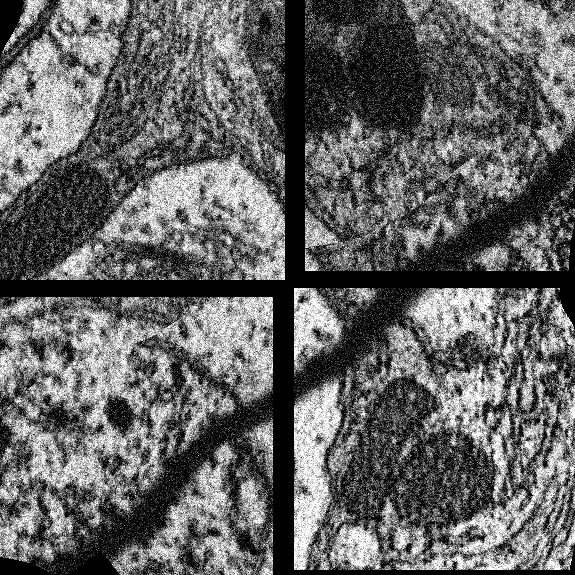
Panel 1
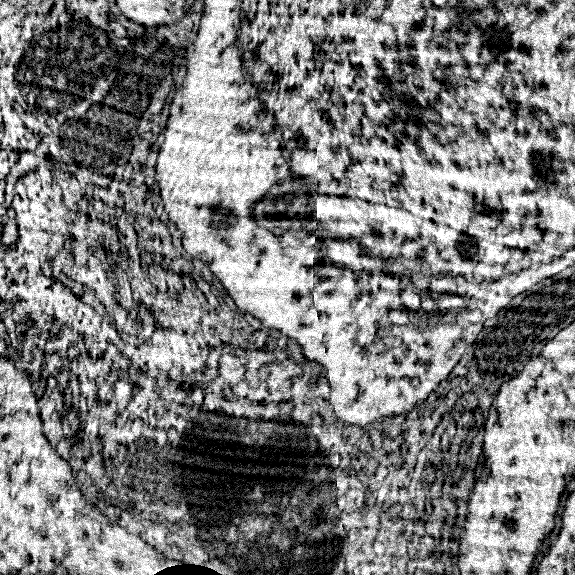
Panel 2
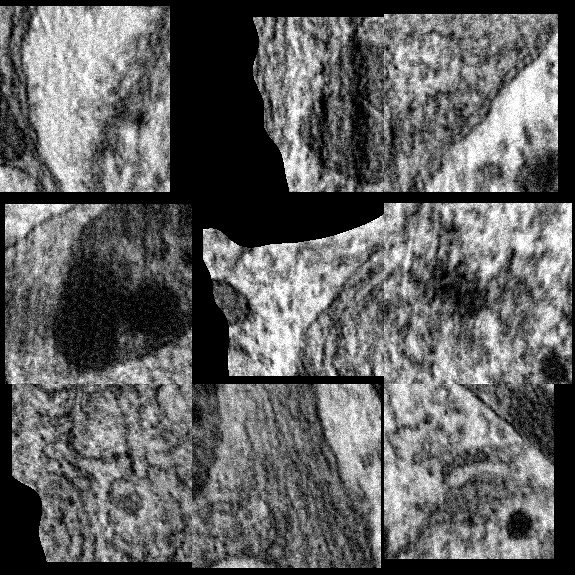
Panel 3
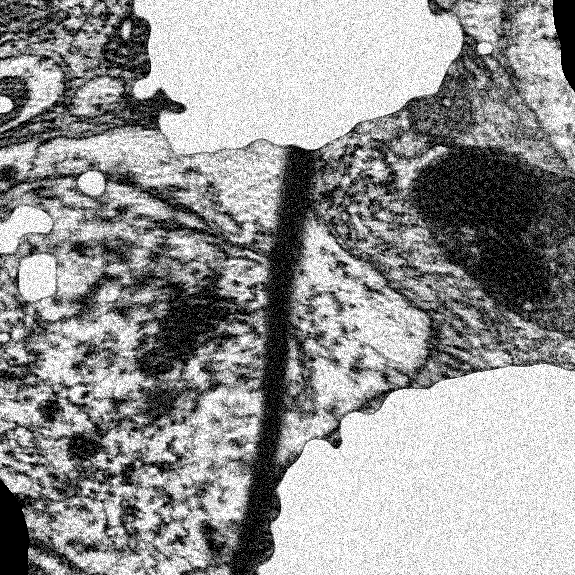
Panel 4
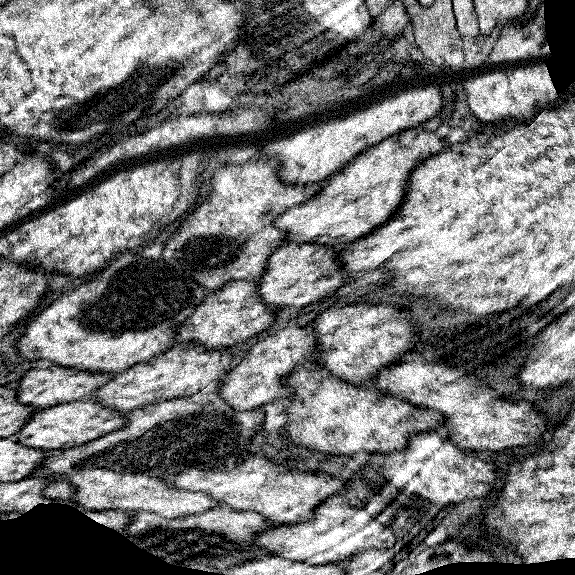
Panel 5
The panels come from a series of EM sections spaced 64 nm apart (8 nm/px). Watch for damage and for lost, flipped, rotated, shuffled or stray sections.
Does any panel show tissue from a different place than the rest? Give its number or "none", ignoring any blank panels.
5

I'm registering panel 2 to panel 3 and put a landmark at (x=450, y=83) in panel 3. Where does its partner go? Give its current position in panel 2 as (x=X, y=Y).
(x=193, y=318)

